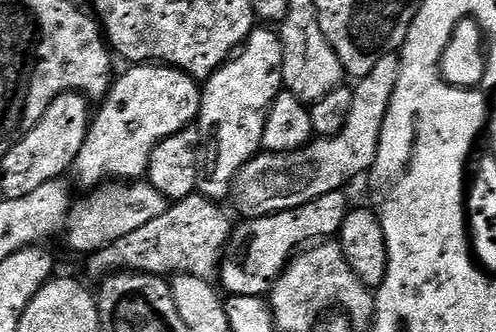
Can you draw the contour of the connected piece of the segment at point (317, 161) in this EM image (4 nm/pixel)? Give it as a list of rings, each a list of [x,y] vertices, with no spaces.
[[[397,54],[385,55],[376,61],[376,69],[368,73],[362,79],[357,80],[353,88],[354,100],[352,101],[352,113],[348,113],[348,121],[344,129],[335,135],[315,138],[299,151],[275,151],[263,150],[240,169],[240,173],[234,178],[234,190],[232,192],[232,204],[242,214],[243,220],[256,217],[268,217],[277,211],[284,209],[296,209],[300,205],[308,205],[316,201],[316,197],[324,197],[324,193],[341,191],[353,181],[357,175],[365,176],[376,161],[376,153],[380,145],[380,133],[384,129],[384,117],[388,113],[388,105],[392,101],[392,93],[396,93],[396,81],[400,81],[401,58]]]

